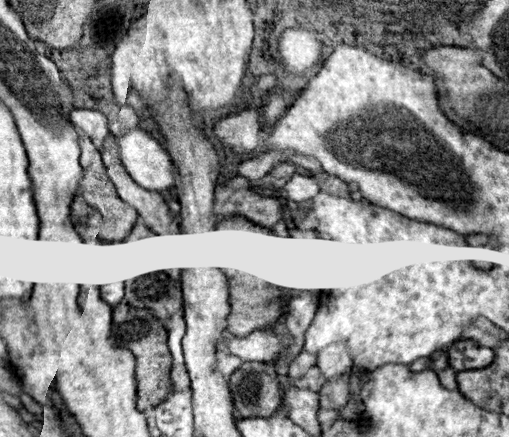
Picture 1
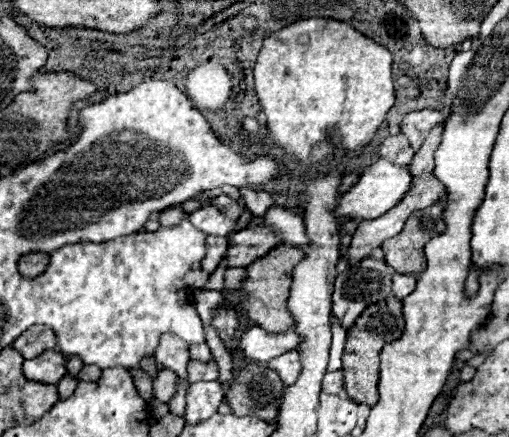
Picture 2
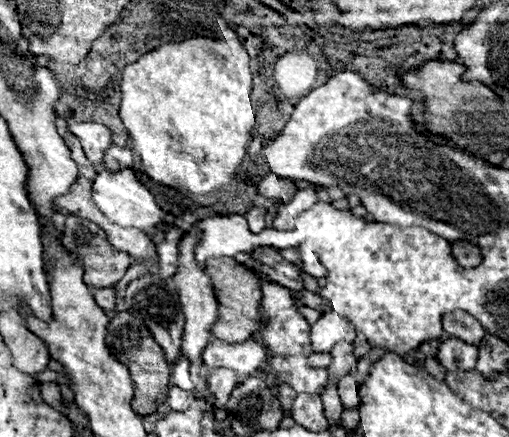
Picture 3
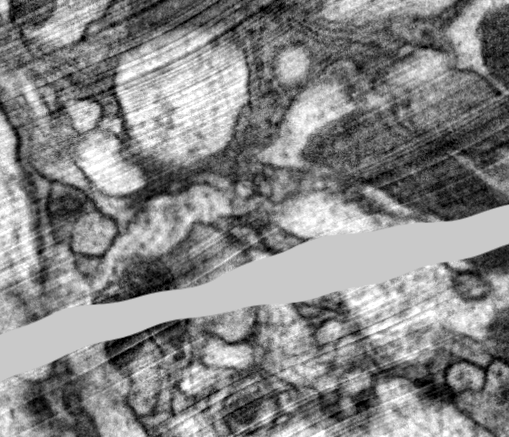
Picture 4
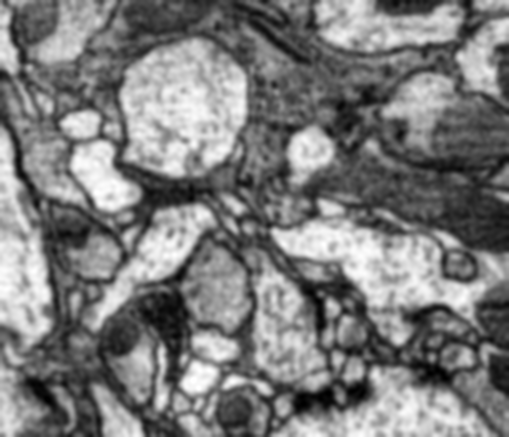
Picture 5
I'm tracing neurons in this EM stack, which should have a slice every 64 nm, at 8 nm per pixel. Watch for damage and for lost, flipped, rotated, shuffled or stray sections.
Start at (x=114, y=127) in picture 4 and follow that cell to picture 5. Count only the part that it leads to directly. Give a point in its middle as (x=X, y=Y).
(x=113, y=129)

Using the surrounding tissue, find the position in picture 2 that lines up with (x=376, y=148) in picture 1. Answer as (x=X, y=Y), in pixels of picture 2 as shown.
(x=130, y=176)

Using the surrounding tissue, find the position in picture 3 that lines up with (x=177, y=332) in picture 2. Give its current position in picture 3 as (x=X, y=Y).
(x=335, y=344)

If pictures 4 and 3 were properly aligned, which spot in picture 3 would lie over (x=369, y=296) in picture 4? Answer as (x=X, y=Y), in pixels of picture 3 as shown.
(x=357, y=261)

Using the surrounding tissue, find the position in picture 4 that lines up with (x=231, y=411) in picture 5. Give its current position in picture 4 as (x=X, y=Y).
(x=234, y=410)

